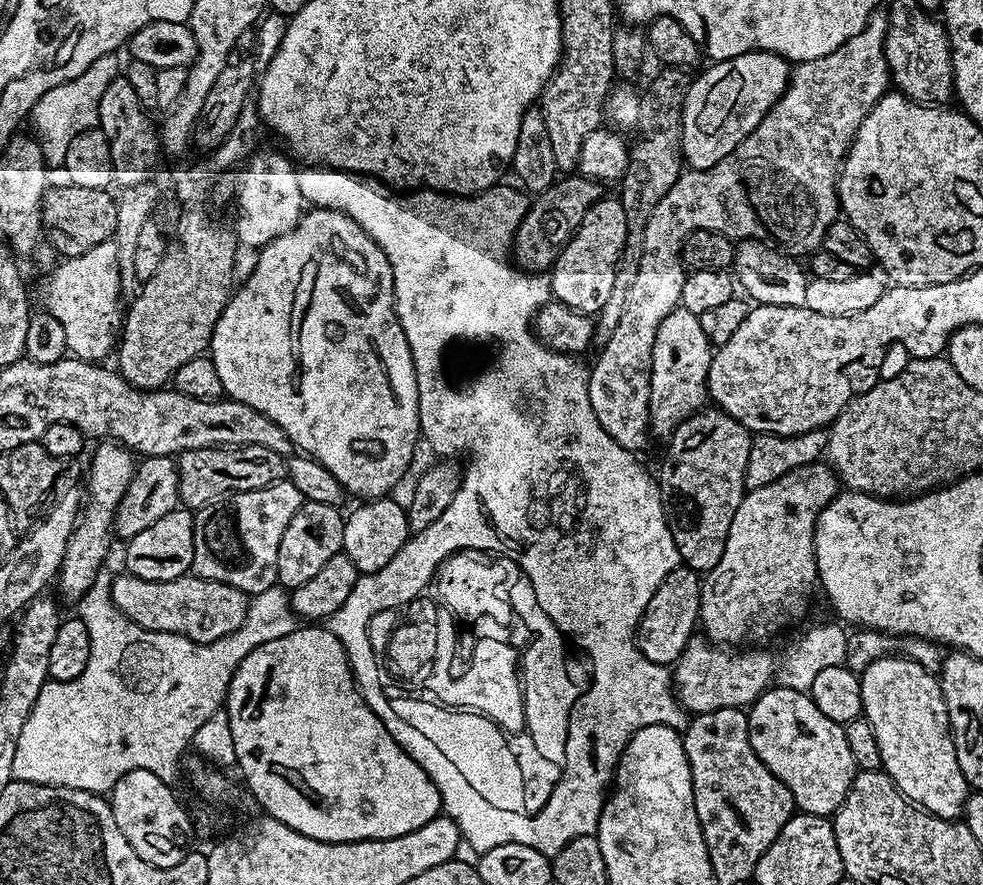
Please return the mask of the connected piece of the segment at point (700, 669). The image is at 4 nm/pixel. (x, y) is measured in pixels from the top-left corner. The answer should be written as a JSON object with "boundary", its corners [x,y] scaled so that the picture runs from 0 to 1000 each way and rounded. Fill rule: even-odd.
{"boundary":[[[705,718],[682,759],[688,789],[696,803],[711,807],[736,800],[760,801],[786,772],[790,754],[783,738],[773,736],[777,734],[729,734],[715,718]]]}

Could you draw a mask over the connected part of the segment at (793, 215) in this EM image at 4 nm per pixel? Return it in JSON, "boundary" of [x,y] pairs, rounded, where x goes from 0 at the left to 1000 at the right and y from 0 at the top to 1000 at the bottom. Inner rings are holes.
{"boundary":[[[874,36],[865,43],[865,47],[852,52],[852,56],[809,73],[805,78],[800,102],[777,130],[775,138],[771,138],[767,148],[724,190],[700,192],[693,197],[690,206],[682,210],[682,219],[678,219],[678,224],[669,228],[665,242],[661,242],[653,273],[653,301],[649,301],[645,323],[641,323],[641,332],[637,332],[633,360],[629,363],[625,377],[621,377],[621,386],[609,394],[610,403],[606,412],[601,412],[598,423],[600,459],[604,459],[608,477],[612,477],[612,486],[616,486],[616,490],[621,490],[629,504],[651,513],[661,498],[659,460],[665,382],[673,359],[692,341],[694,319],[698,311],[696,297],[692,295],[696,268],[711,258],[717,258],[741,267],[746,273],[766,269],[782,271],[795,285],[807,292],[821,290],[837,277],[840,260],[844,260],[846,252],[856,243],[850,201],[855,198],[855,186],[863,165],[875,146],[879,128],[905,99],[903,71],[899,64],[900,47],[901,41],[878,41]]]}

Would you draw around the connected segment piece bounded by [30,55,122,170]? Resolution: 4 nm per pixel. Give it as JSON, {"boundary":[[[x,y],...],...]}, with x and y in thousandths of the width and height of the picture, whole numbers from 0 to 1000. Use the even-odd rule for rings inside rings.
{"boundary":[[[117,62],[106,63],[100,70],[87,75],[79,88],[71,93],[63,93],[63,97],[55,97],[55,102],[47,102],[43,111],[33,121],[31,140],[37,144],[36,157],[41,159],[41,168],[45,183],[50,191],[64,191],[67,169],[71,169],[71,160],[79,156],[79,151],[97,146],[101,141],[100,115],[104,115],[104,105],[118,86],[123,85],[124,72],[118,69]]]}

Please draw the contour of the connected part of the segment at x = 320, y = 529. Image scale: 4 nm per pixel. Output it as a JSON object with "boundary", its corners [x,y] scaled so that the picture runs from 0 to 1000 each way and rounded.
{"boundary":[[[310,567],[295,585],[295,594],[291,594],[291,603],[287,603],[287,612],[283,612],[283,640],[281,654],[290,666],[296,667],[307,662],[314,653],[319,653],[340,626],[348,623],[348,599],[350,583],[346,574],[332,572],[328,567]]]}

